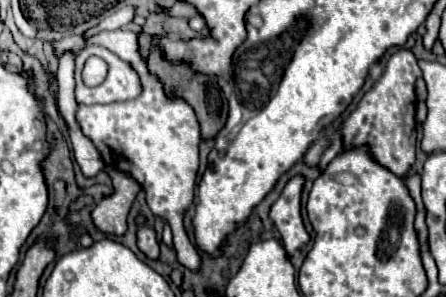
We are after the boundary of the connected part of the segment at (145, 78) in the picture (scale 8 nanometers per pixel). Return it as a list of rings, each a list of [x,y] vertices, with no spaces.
[[[114,30],[114,32],[98,32],[98,34],[92,34],[92,36],[86,36],[86,34],[76,34],[76,36],[66,36],[62,40],[56,40],[52,42],[52,48],[54,48],[54,54],[56,56],[62,56],[64,52],[72,52],[74,56],[80,54],[80,50],[84,50],[86,46],[90,44],[96,44],[96,46],[104,46],[108,48],[110,52],[114,52],[116,56],[120,56],[122,60],[130,62],[140,78],[142,78],[142,88],[144,92],[134,98],[134,100],[126,100],[126,102],[114,102],[114,104],[78,104],[78,112],[76,112],[76,122],[82,130],[82,134],[86,138],[92,140],[92,144],[98,148],[98,152],[102,154],[102,160],[104,164],[112,166],[112,168],[118,168],[120,170],[120,164],[118,164],[118,158],[124,158],[128,164],[126,168],[126,174],[132,176],[146,192],[146,202],[148,202],[148,208],[152,210],[154,216],[162,216],[168,220],[170,228],[172,228],[172,236],[174,236],[174,250],[178,254],[178,262],[184,264],[186,268],[190,270],[198,270],[200,268],[200,256],[196,254],[196,248],[190,244],[186,232],[184,232],[184,212],[188,206],[192,206],[194,202],[194,184],[196,184],[196,178],[198,178],[198,146],[202,142],[202,136],[200,136],[200,124],[198,124],[198,118],[192,110],[192,106],[184,100],[184,98],[176,98],[176,96],[170,96],[166,94],[166,88],[164,84],[160,82],[160,78],[156,74],[150,74],[148,66],[146,66],[146,60],[142,58],[140,50],[138,50],[138,32],[132,32],[132,30]]]

